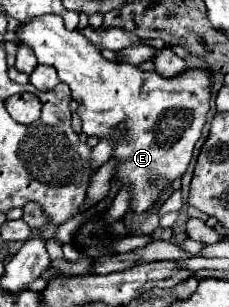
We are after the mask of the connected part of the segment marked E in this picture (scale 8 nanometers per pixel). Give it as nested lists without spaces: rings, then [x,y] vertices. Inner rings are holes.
[[[59,16],[33,18],[27,26],[19,26],[17,34],[23,44],[35,50],[39,64],[55,66],[59,80],[69,84],[73,100],[79,104],[77,112],[83,122],[83,132],[99,140],[113,138],[113,142],[117,144],[111,152],[111,156],[117,160],[113,178],[121,186],[131,186],[133,196],[129,208],[137,214],[151,210],[151,206],[157,202],[157,196],[187,172],[193,148],[201,138],[201,130],[207,120],[213,76],[205,68],[187,68],[183,74],[175,78],[163,78],[155,70],[145,72],[139,66],[109,62],[91,42],[87,42],[83,34],[79,34],[77,30],[69,32]]]

